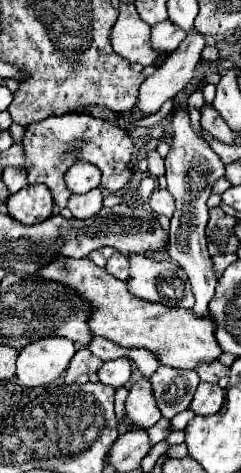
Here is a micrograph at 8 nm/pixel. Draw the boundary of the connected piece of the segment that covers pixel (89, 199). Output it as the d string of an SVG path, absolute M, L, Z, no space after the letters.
M94 188L82 196L70 196L68 200L68 210L72 212L74 218L90 218L102 208L102 190Z

